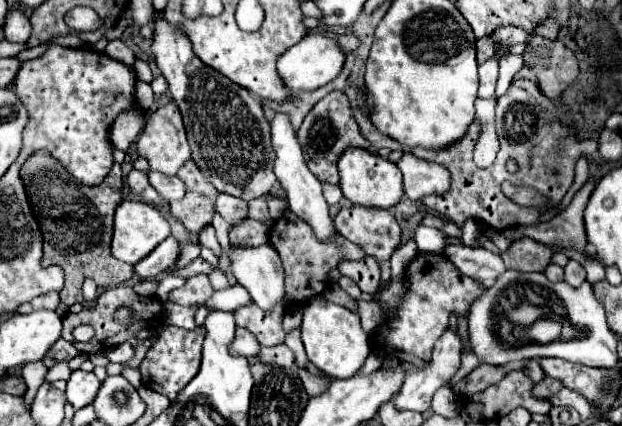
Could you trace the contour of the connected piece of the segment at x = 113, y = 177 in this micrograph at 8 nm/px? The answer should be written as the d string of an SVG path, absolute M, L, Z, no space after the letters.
M45 150L35 152L23 166L23 182L27 186L27 194L29 194L29 202L31 208L35 212L35 218L41 226L43 232L43 258L41 258L41 266L51 266L57 264L65 270L65 288L59 292L61 302L71 306L77 302L83 302L81 296L81 284L85 278L95 280L95 284L99 288L111 288L111 286L119 286L127 280L133 278L133 266L119 262L117 258L113 258L111 254L111 234L113 234L113 214L115 214L115 206L119 206L123 202L121 190L123 190L123 174L121 174L121 166L113 164L111 172L107 174L107 178L99 184L99 186L83 186L77 184L75 178L63 168L61 162L57 162L51 154L45 154Z

